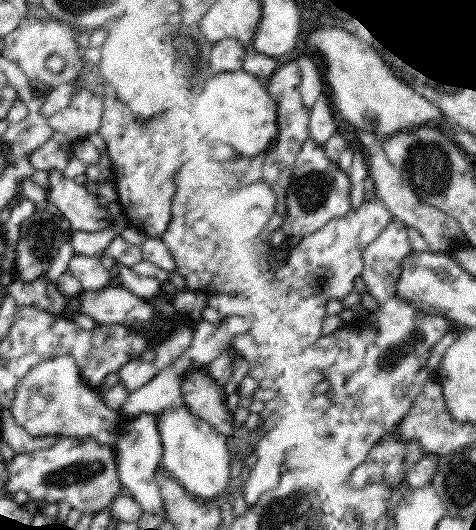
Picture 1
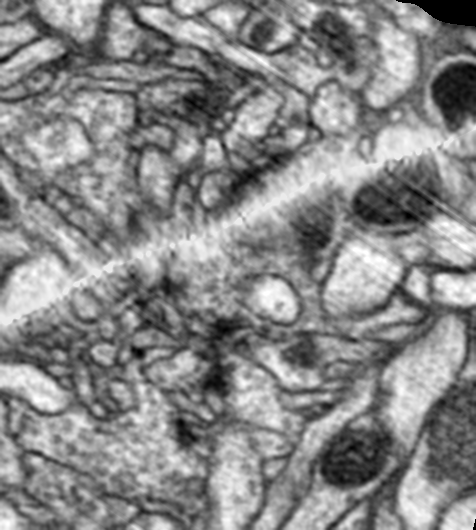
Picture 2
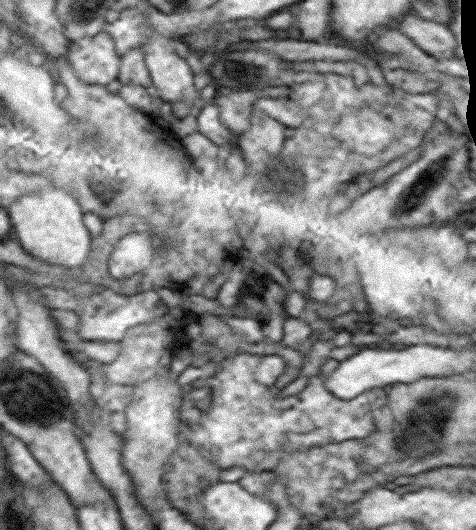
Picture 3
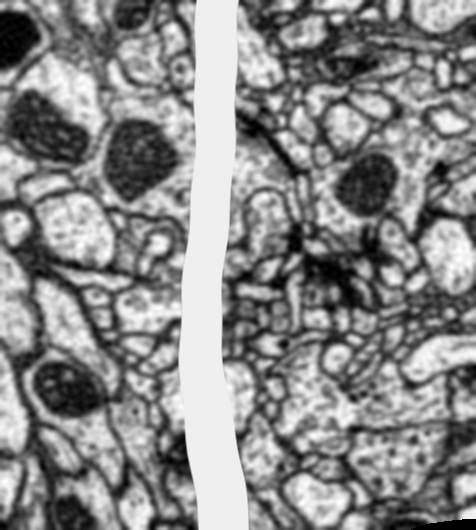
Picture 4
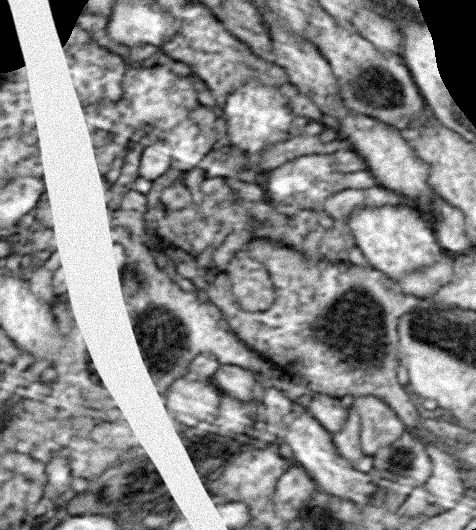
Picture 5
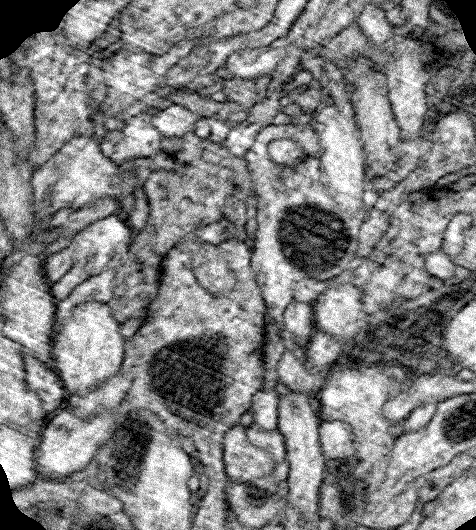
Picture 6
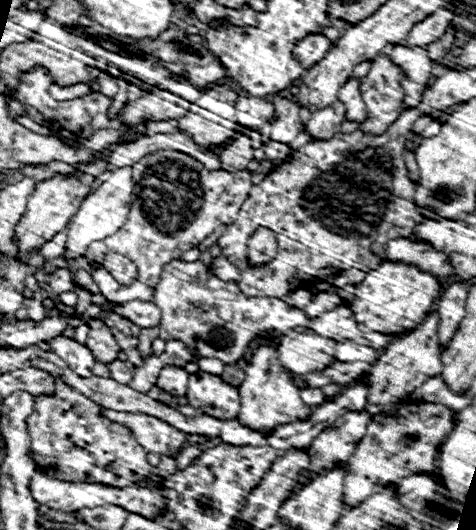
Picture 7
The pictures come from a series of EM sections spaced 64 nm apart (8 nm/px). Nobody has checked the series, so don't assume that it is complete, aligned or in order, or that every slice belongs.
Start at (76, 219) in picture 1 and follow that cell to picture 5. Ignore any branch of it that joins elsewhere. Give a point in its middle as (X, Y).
(312, 448)

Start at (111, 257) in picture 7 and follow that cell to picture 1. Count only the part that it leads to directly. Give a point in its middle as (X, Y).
(221, 369)

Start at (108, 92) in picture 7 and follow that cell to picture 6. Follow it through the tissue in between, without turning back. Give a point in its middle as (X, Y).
(445, 264)

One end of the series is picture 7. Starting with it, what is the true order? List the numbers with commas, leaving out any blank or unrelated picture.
7, 6, 5, 4, 3, 2, 1

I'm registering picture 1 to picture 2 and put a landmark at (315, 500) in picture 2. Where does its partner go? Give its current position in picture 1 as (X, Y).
(456, 207)

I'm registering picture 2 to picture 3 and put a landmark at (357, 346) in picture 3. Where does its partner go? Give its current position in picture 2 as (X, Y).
(41, 361)

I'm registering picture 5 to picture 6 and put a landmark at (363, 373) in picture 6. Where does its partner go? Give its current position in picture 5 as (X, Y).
(226, 467)

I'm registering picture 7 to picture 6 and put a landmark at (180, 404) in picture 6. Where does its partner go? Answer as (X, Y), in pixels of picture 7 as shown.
(381, 188)

